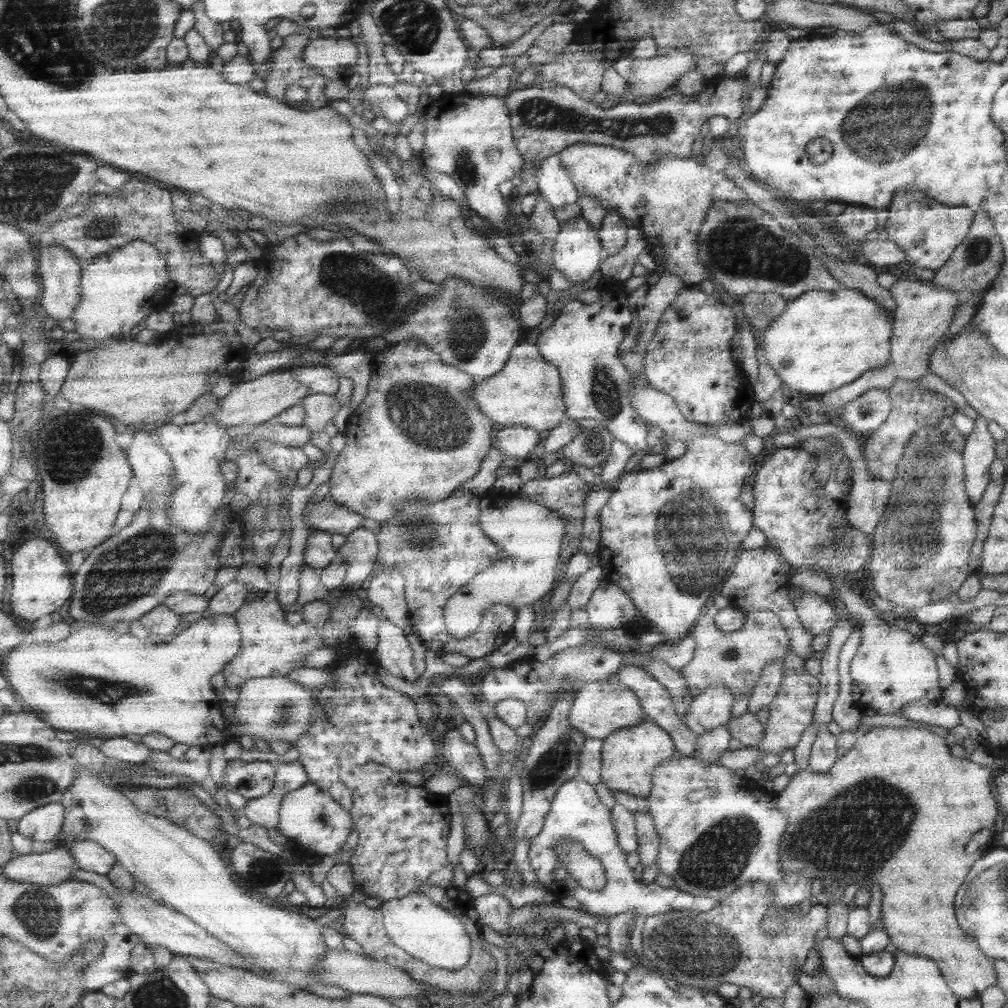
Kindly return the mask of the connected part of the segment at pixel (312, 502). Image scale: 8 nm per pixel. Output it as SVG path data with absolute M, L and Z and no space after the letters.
M331 494L323 499L310 496L305 510L305 520L318 531L328 531L332 534L352 534L364 526L365 516L350 510L347 506L336 502Z

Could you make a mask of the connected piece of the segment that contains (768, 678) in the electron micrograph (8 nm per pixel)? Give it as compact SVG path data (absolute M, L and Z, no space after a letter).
M776 660L772 664L766 665L762 670L752 696L749 698L747 712L756 715L762 708L768 708L771 702L778 696L782 684L783 660Z

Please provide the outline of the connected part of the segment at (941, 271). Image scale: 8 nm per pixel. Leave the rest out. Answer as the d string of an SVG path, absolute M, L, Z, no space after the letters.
M978 210L968 235L952 251L950 258L935 270L934 278L930 282L938 288L951 290L958 297L958 303L964 305L975 294L981 294L985 288L989 288L989 284L1000 272L1002 261L1003 247L996 235L992 219L984 211Z

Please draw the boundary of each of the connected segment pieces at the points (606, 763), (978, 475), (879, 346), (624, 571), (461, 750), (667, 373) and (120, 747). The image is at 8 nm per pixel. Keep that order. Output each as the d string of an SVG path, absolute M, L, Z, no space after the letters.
M648 720L640 725L618 730L603 740L601 752L601 782L610 791L629 793L637 799L646 799L652 789L652 773L663 762L668 762L676 753L675 744L662 728Z
M975 420L974 430L966 437L961 453L964 463L965 491L975 504L980 500L990 479L990 465L997 458L996 442L988 431L988 421Z
M844 288L836 291L811 290L798 299L788 302L784 313L766 330L760 332L763 357L771 364L782 379L783 386L805 392L823 395L831 390L847 385L868 370L886 366L891 355L890 314L878 306L874 300L866 298L860 291Z
M701 434L698 438L687 443L686 451L682 456L676 459L670 459L658 468L646 470L634 470L628 475L624 475L618 480L618 486L608 499L607 505L600 511L601 522L601 542L599 544L599 564L604 569L604 582L609 585L619 586L634 603L634 606L643 614L643 617L650 624L651 629L662 635L661 645L676 645L678 641L690 634L691 629L698 620L698 617L704 612L706 600L712 596L719 584L731 572L738 553L741 551L741 542L745 539L748 531L753 527L752 511L740 501L740 488L744 486L746 477L753 474L752 457L746 451L743 442L738 443L722 442L719 438L711 434Z
M457 727L448 729L444 736L444 757L449 769L457 773L457 777L466 778L468 787L482 788L486 783L487 770L479 750L466 741Z
M682 287L675 297L657 320L656 333L647 342L643 364L647 383L672 398L688 422L714 427L749 420L755 398L748 377L732 356L732 339L737 333L733 309L724 306L715 294L706 294L699 287Z
M126 737L107 738L101 749L109 757L117 758L125 763L134 763L135 765L147 764L147 760L156 751L150 748L143 740L138 743L126 739Z

